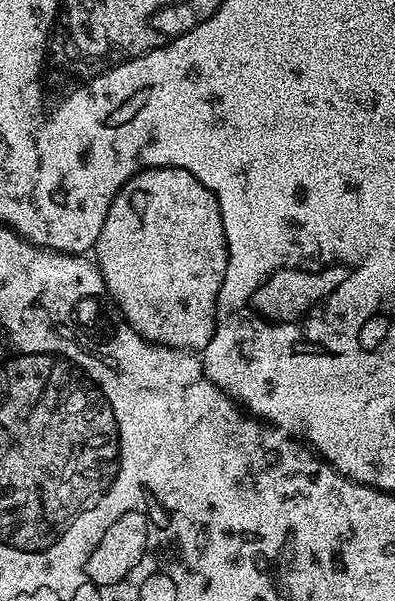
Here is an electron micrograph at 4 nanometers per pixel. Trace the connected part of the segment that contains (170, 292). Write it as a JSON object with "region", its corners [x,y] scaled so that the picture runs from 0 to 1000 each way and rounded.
{"region":[[[367,280],[359,281],[286,329],[276,343],[276,356],[266,356],[266,376],[256,376],[256,389],[235,414],[235,433],[253,456],[261,474],[271,478],[271,493],[286,501],[311,527],[347,549],[367,566],[387,572],[413,572],[420,579],[466,582],[509,582],[539,562],[544,554],[544,504],[559,483],[559,469],[575,448],[575,398],[559,369],[559,349],[549,329],[509,301],[471,280]]]}

